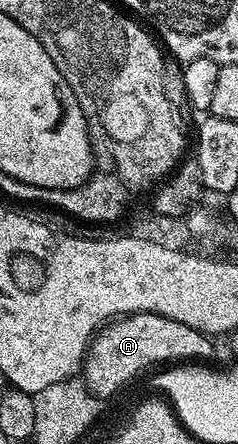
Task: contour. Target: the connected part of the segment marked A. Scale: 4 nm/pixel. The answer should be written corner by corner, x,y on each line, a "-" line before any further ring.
131,313
103,324
95,332
80,373
95,396
108,399
121,391
125,381
132,380
145,369
153,370
167,363
213,362
214,345
210,341
213,340
207,334
196,331
196,327
188,327
188,323
176,323
176,319
155,313

